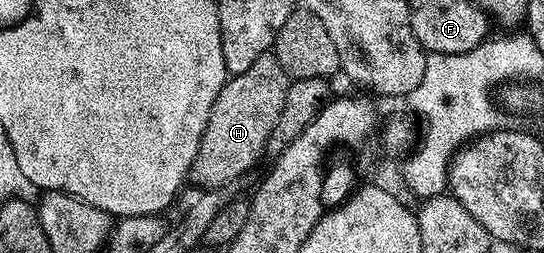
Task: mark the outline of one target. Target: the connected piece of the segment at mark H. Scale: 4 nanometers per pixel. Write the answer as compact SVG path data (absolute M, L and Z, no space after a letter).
M271 52L257 56L257 60L253 60L253 65L245 68L245 72L228 77L217 100L213 100L207 130L203 133L203 142L191 165L190 181L192 183L195 181L203 190L217 190L225 184L239 180L239 177L262 156L263 150L268 149L269 136L281 116L281 108L285 108L288 85L289 79L285 68L281 68L281 64Z

